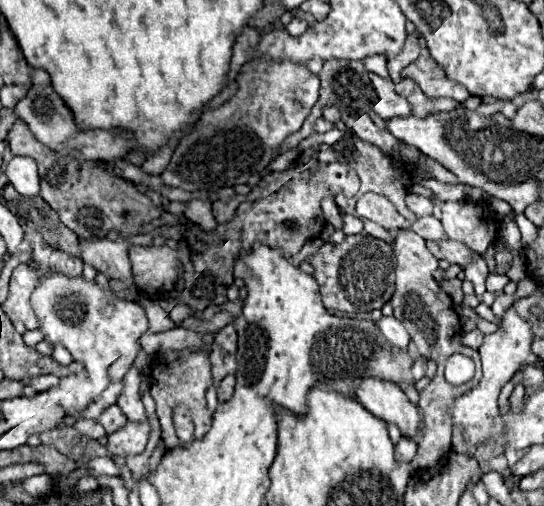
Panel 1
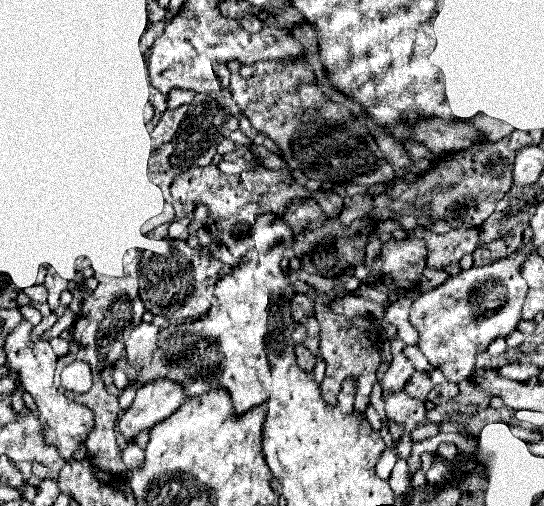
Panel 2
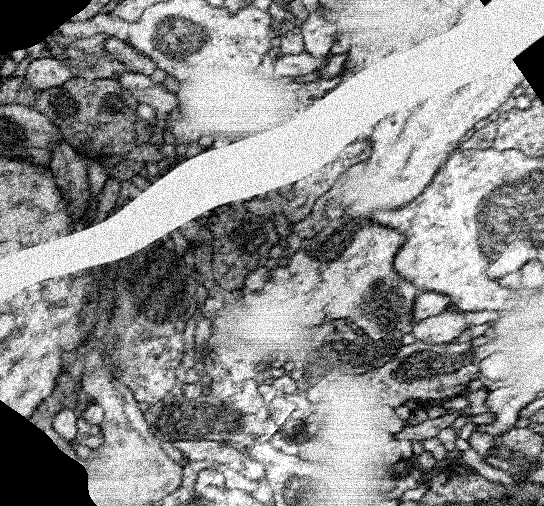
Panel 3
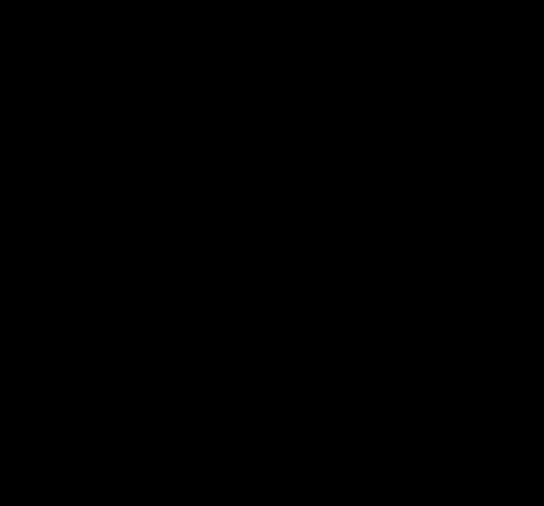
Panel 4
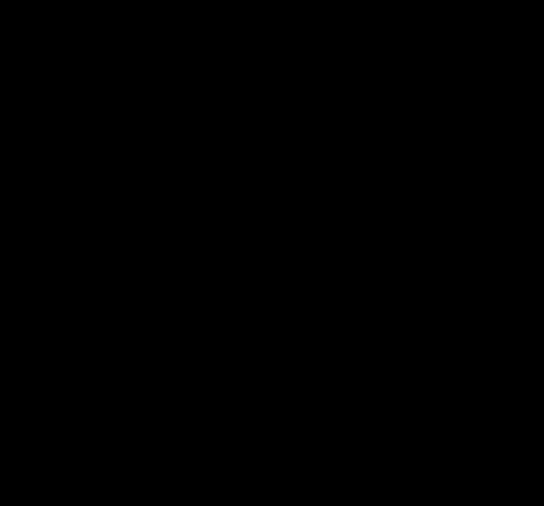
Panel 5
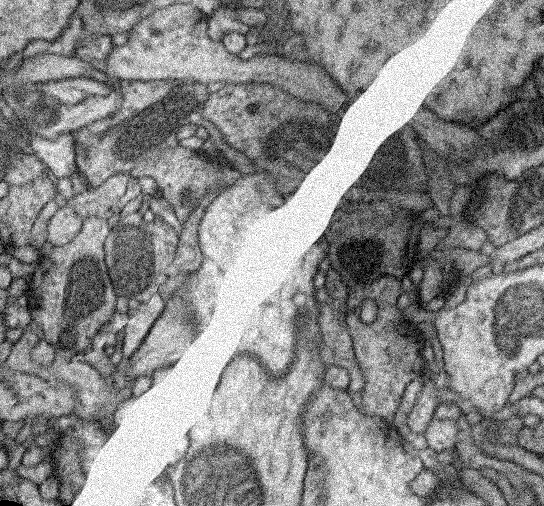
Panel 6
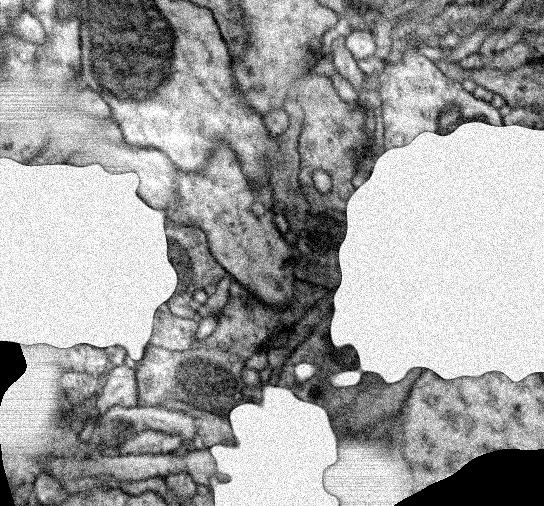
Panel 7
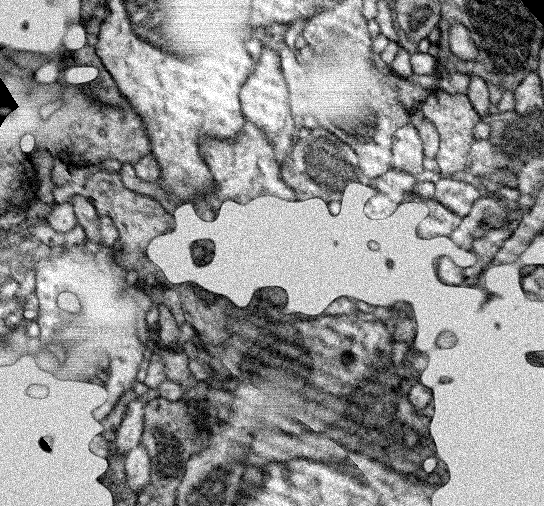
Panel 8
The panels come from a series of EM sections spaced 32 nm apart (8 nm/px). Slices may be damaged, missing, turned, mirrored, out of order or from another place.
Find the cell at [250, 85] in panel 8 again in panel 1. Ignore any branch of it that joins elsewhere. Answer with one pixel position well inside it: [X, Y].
[384, 402]

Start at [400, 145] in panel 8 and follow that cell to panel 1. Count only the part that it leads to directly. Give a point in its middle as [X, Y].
[458, 253]

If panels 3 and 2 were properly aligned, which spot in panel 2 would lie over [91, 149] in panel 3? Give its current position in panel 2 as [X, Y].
[442, 162]

